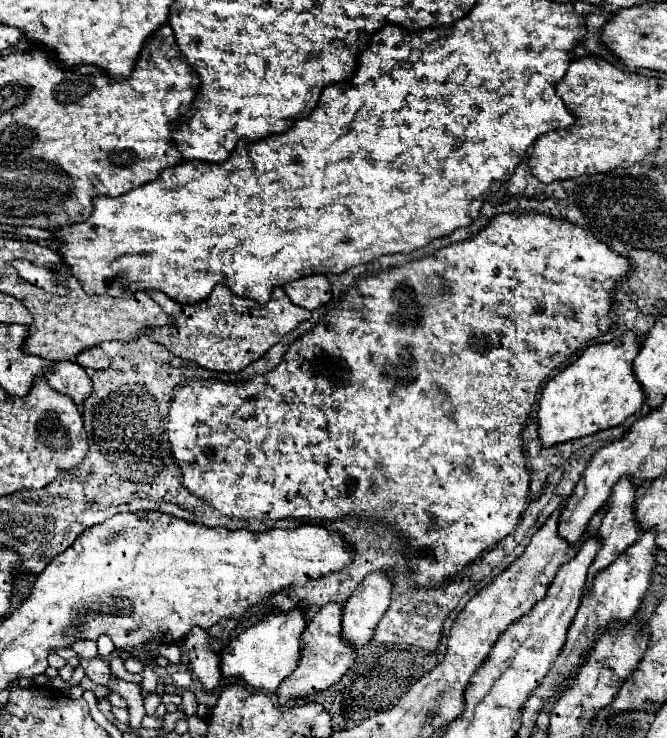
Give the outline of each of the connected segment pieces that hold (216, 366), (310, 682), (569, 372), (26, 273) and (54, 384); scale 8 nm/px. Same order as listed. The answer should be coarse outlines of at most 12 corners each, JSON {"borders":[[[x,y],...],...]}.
{"borders":[[[216,285],[150,329],[176,357],[238,373],[310,317],[276,287],[264,305]],[[344,603],[308,623],[302,659],[278,687],[282,705],[332,687],[358,647],[342,637]],[[636,333],[590,345],[546,383],[544,447],[640,413]],[[28,261],[12,265],[22,279],[50,291],[62,293],[48,269]],[[58,361],[44,371],[52,389],[82,403],[90,377],[76,361]]]}

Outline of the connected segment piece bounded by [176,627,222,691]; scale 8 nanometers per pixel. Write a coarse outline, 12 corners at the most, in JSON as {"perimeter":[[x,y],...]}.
{"perimeter":[[204,627],[176,645],[190,669],[212,691],[220,685],[220,655]]}

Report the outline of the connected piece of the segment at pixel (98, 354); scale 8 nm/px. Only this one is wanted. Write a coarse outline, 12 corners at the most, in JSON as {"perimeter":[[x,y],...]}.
{"perimeter":[[100,347],[84,349],[76,357],[82,367],[106,369],[110,359]]}

